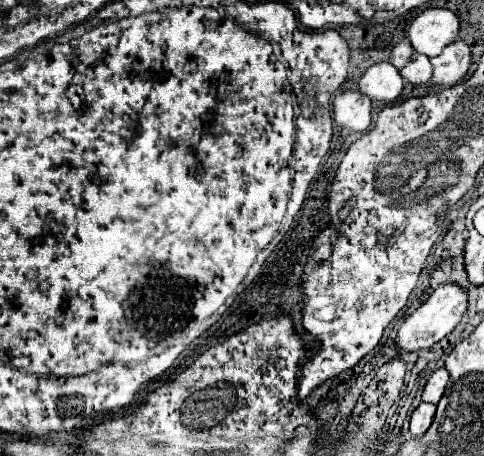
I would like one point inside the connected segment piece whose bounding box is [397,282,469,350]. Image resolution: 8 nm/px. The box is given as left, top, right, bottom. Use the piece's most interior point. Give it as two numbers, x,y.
434,319

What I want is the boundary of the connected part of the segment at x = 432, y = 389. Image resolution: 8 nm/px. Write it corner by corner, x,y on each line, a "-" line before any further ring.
439,368
431,374
431,378
427,380
425,384
425,390
423,390
423,402
431,402
431,404
437,404
445,392
445,386
449,382
449,372
445,368

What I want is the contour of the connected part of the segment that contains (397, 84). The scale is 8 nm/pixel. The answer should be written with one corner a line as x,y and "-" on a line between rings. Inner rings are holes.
381,62
381,64
371,66
363,74
359,82
359,90
367,94
371,100
393,102
403,90
403,78
393,64

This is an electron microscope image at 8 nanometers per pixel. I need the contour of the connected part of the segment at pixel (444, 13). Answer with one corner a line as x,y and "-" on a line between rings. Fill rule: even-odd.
447,8
423,10
409,28
409,40
415,52
429,58
441,54
441,50
455,42
459,34
459,18

